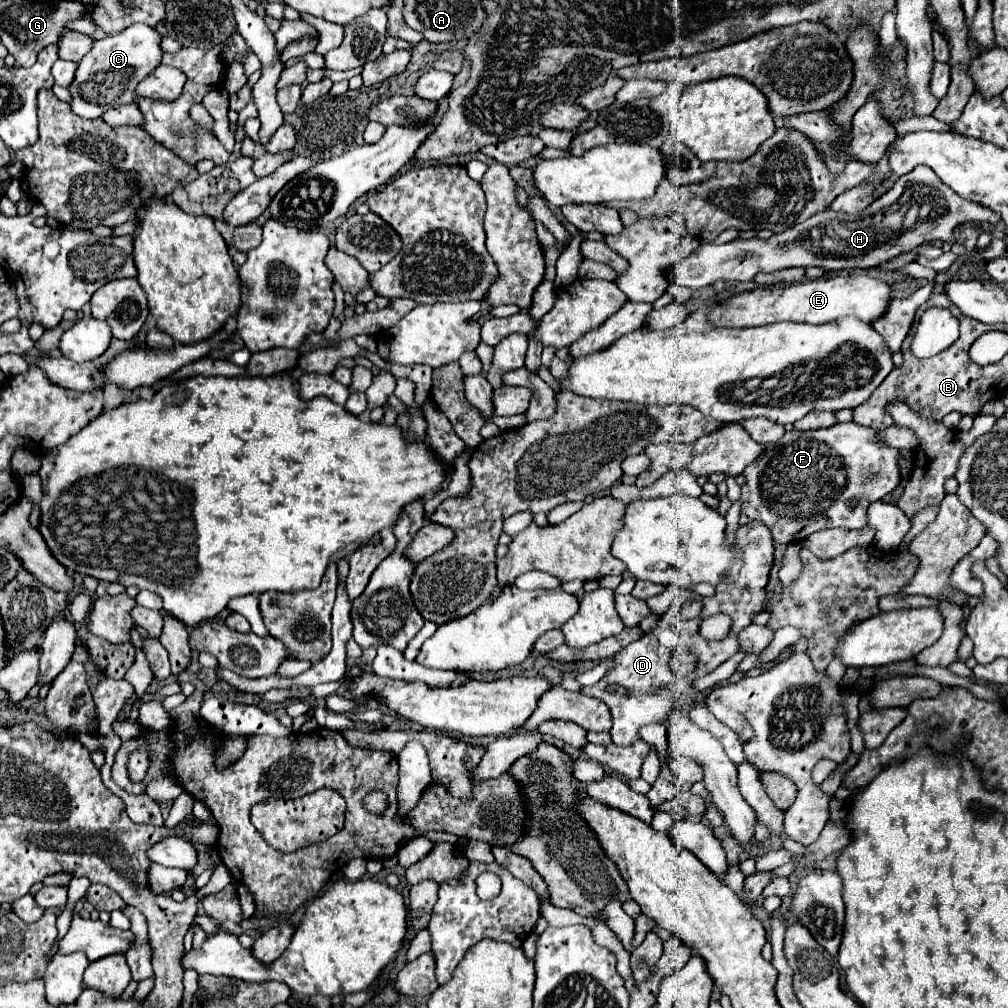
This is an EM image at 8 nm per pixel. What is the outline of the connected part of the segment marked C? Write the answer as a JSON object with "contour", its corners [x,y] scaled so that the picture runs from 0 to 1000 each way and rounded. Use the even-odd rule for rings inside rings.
{"contour":[[[132,24],[118,34],[92,42],[90,50],[76,63],[74,77],[68,83],[70,109],[76,115],[92,119],[106,111],[106,107],[116,107],[120,103],[132,101],[134,85],[138,83],[138,79],[142,79],[142,75],[146,75],[160,63],[162,52],[158,48],[158,42],[160,34],[146,24]]]}

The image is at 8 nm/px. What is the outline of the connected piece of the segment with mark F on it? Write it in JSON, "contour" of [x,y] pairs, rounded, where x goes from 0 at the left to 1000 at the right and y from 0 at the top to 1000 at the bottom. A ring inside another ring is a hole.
{"contour":[[[848,419],[803,429],[779,429],[775,437],[761,440],[759,448],[741,466],[737,466],[739,480],[735,482],[735,506],[743,516],[755,516],[761,520],[771,540],[799,536],[803,530],[818,524],[856,524],[860,522],[860,504],[892,482],[892,452],[892,446],[876,440],[868,433],[868,427],[856,425]],[[856,466],[864,466],[866,474],[858,474],[854,470]]]}

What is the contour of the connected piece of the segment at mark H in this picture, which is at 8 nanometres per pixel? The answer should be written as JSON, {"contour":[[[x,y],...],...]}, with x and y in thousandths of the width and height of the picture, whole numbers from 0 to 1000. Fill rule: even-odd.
{"contour":[[[912,165],[900,175],[894,175],[882,190],[878,190],[868,202],[850,210],[836,212],[826,208],[816,208],[791,222],[779,230],[767,232],[765,236],[731,236],[721,242],[695,242],[689,252],[680,256],[670,264],[670,276],[682,286],[699,286],[711,278],[741,280],[753,270],[771,270],[787,264],[813,264],[816,268],[836,268],[836,266],[866,266],[884,256],[898,252],[916,240],[938,238],[943,240],[945,226],[949,222],[971,218],[971,220],[993,220],[991,214],[963,202],[953,194],[947,194],[928,171],[920,165]]]}

